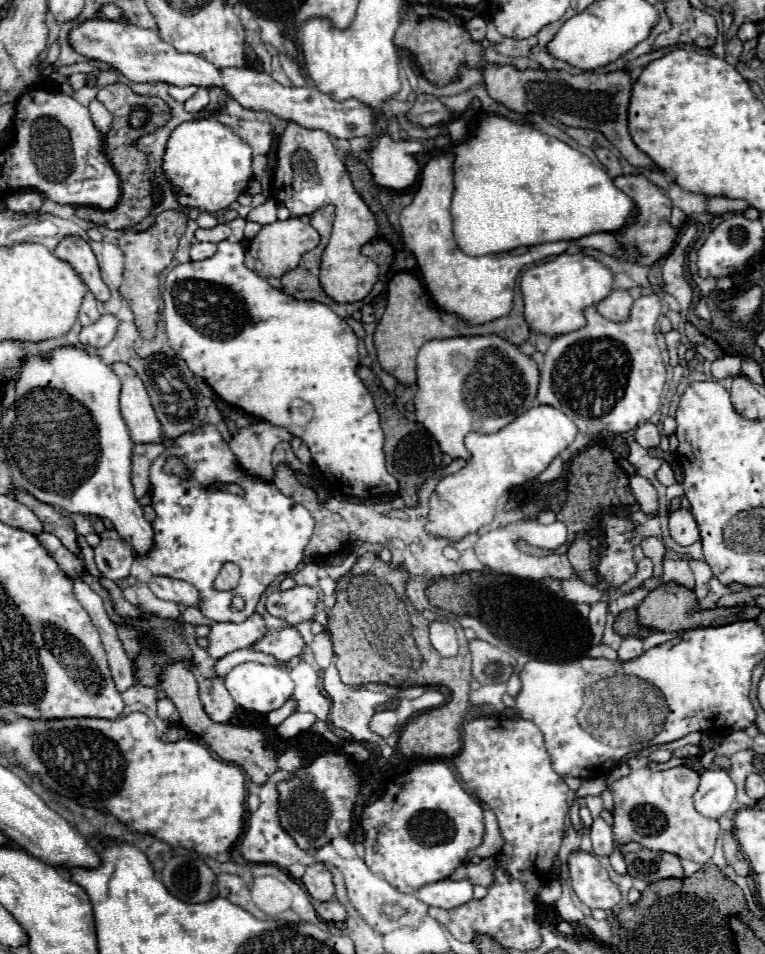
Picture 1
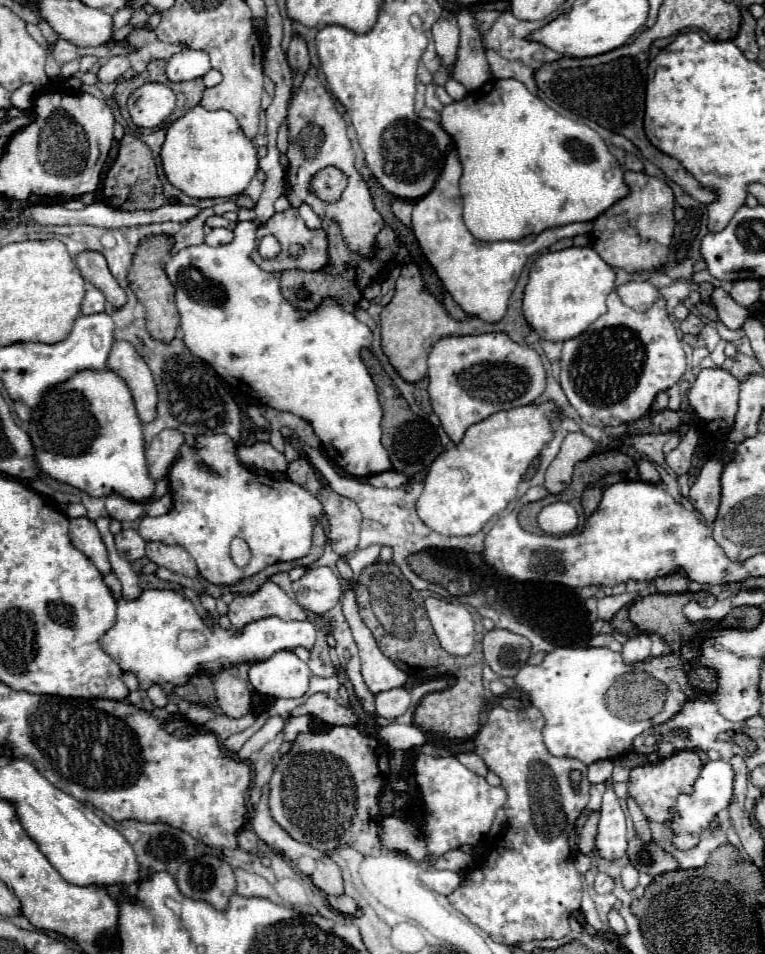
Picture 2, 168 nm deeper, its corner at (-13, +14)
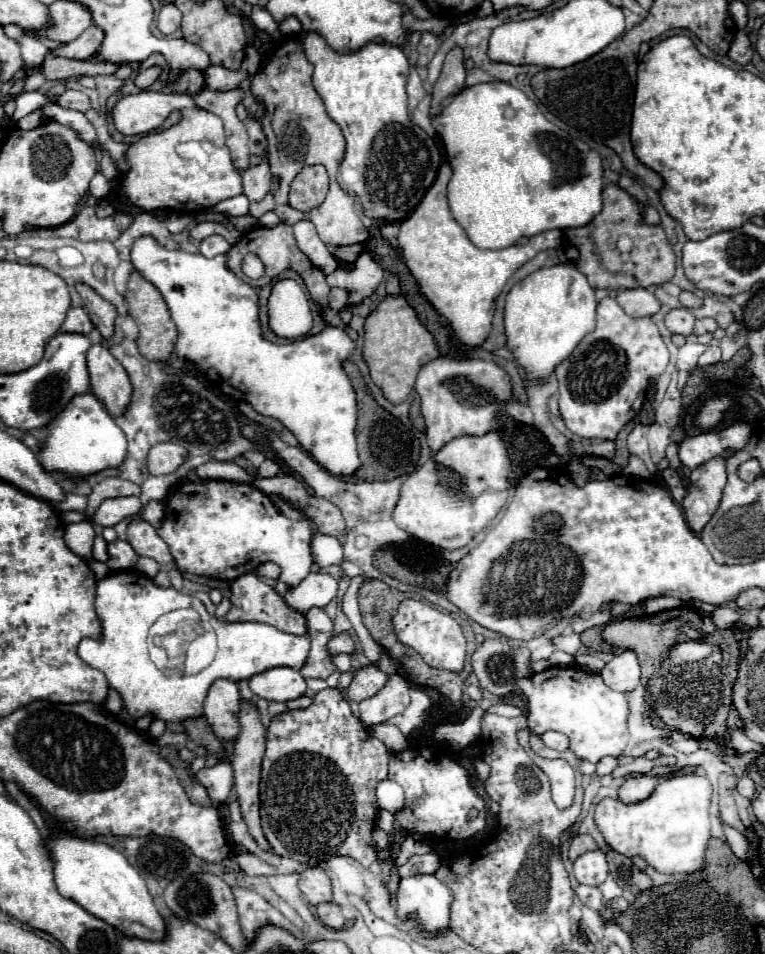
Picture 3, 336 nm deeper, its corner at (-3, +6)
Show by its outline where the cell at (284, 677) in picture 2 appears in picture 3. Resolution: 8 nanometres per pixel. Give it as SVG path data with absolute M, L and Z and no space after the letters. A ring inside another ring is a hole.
M271 668L249 678L249 688L269 702L287 702L303 696L307 684L293 668Z

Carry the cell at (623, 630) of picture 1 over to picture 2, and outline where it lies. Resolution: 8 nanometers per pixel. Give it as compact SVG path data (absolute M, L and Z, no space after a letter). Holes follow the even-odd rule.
M631 604L625 606L625 608L621 608L621 610L611 618L611 626L613 626L617 632L625 634L625 636L635 636L639 630L637 630L637 626L629 620L629 608L631 608Z

